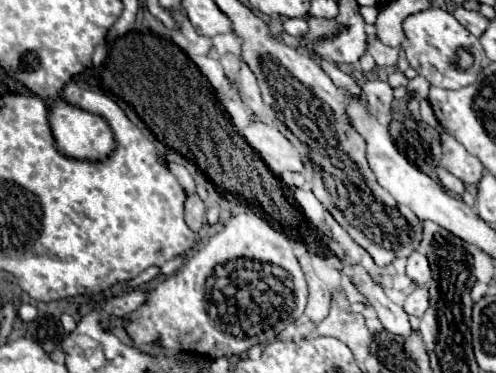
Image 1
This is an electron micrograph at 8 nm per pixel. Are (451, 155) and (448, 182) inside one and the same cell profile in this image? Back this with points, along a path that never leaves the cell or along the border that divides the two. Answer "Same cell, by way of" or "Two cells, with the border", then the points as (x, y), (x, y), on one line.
Two cells, with the border (440, 164), (443, 165), (443, 167), (446, 168), (448, 172), (451, 172), (454, 176), (457, 176), (467, 187)

